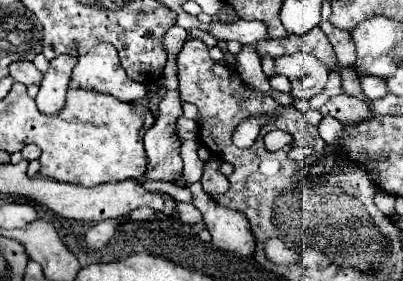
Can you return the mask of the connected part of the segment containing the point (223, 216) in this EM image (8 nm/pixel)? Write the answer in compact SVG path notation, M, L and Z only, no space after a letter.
M200 182L193 183L189 188L193 194L192 205L204 215L204 223L212 235L212 243L218 249L250 257L254 253L256 239L246 215L214 203L214 199L204 193Z

